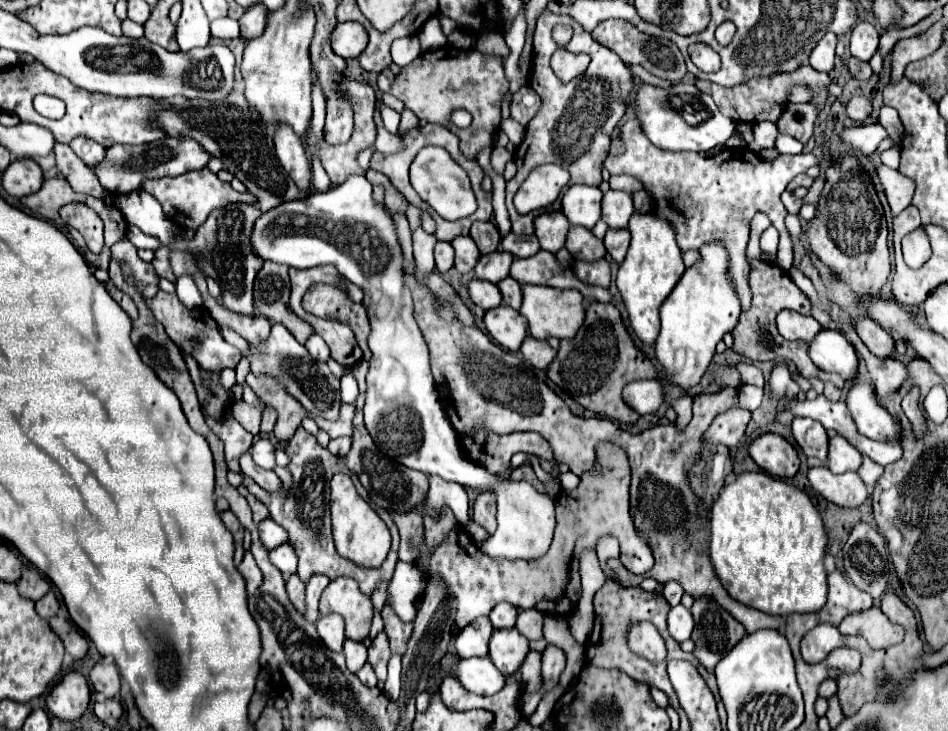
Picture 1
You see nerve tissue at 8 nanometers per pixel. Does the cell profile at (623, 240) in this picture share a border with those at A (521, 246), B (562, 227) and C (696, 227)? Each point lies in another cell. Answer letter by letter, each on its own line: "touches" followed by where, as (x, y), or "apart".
A: apart
B: apart
C: apart

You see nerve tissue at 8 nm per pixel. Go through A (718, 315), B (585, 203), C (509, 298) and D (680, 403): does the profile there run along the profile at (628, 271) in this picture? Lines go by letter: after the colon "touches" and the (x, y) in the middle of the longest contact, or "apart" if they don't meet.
A: touches (662, 303)
B: apart
C: apart
D: apart

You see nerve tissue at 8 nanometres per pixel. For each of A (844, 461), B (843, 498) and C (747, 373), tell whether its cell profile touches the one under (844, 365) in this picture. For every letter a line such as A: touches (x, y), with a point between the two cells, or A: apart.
A: apart
B: apart
C: apart

